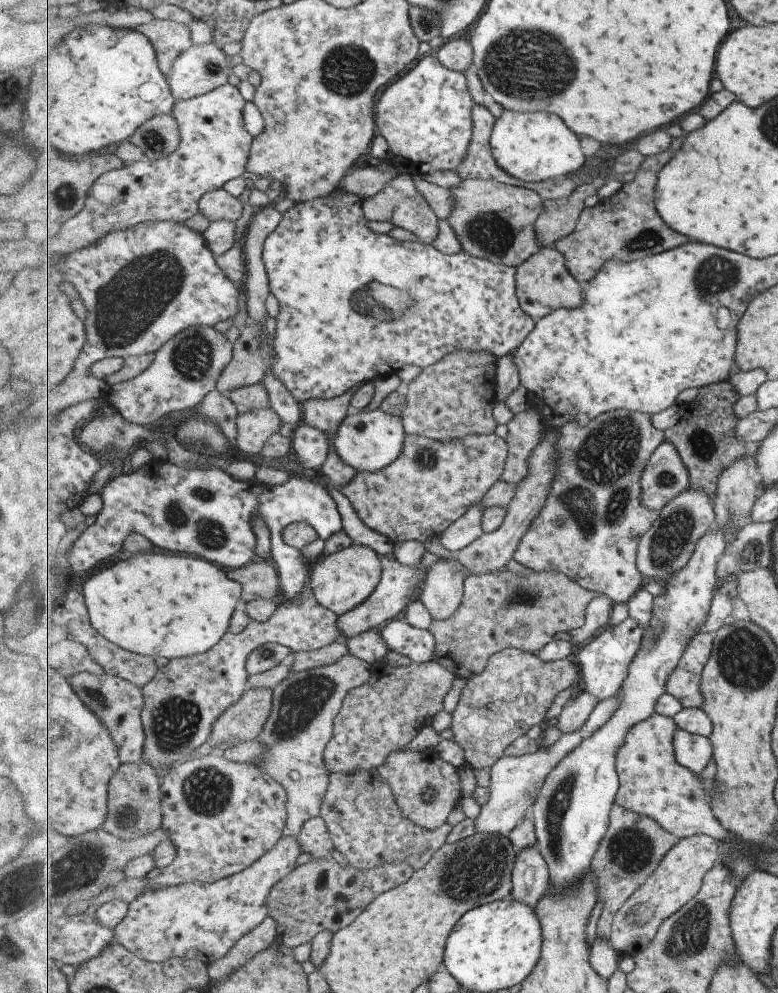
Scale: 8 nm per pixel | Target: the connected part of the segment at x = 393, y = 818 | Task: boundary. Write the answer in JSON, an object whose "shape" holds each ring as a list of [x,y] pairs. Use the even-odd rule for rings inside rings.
{"shape":[[[359,769],[350,773],[330,772],[329,786],[327,786],[327,794],[323,798],[319,817],[325,820],[325,826],[331,834],[333,848],[345,856],[349,864],[355,869],[362,871],[376,869],[390,863],[398,867],[405,860],[415,871],[425,868],[435,856],[435,853],[445,845],[451,830],[453,830],[453,825],[450,823],[445,823],[435,830],[429,830],[415,824],[399,806],[392,787],[382,779],[378,769]]]}

